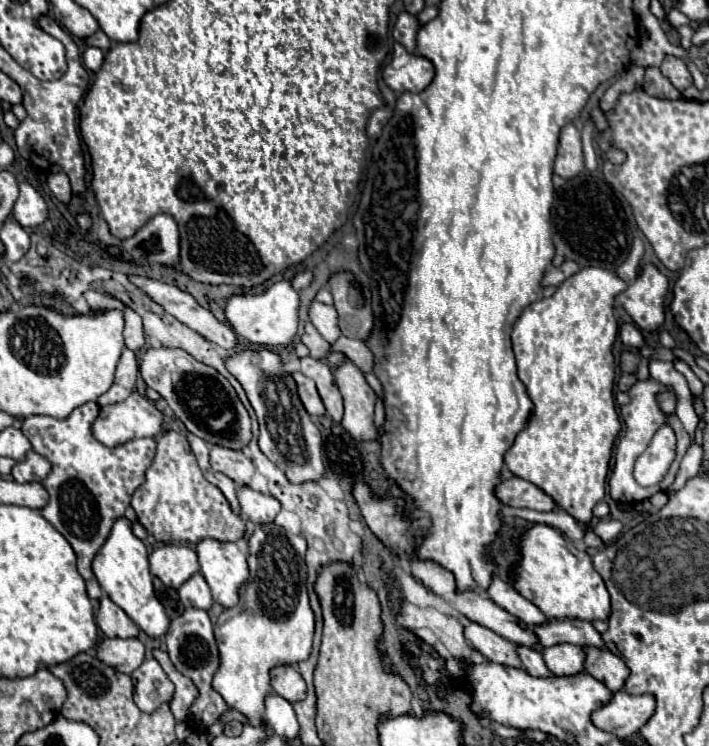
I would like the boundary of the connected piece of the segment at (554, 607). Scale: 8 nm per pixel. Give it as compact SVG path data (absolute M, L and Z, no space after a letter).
M534 524L518 536L520 560L512 570L512 586L518 594L538 606L546 618L582 618L582 620L606 620L610 614L610 596L592 568L586 552L572 554L566 538L552 526Z

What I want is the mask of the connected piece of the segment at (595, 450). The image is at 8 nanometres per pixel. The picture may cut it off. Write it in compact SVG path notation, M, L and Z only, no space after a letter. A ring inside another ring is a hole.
M582 268L550 298L532 302L512 330L518 378L534 402L534 414L504 462L516 478L538 486L580 524L590 524L594 506L606 494L608 464L616 432L620 432L612 392L612 344L618 334L612 306L614 296L626 286L610 270Z

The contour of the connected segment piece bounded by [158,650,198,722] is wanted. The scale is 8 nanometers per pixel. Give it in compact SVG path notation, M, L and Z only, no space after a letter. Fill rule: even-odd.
M160 650L158 658L160 658L160 666L164 668L164 672L168 674L168 678L176 686L174 698L170 702L170 710L172 710L176 722L184 722L188 718L188 708L190 708L192 700L198 696L198 692L194 690L194 684L186 676L182 676L182 674L178 674L178 670L174 670L174 666L172 666L172 662L170 662L170 658L168 658L166 652Z

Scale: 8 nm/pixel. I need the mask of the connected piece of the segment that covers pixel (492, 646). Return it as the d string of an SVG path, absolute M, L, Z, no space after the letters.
M470 622L466 628L464 628L464 636L466 640L490 662L498 662L498 664L504 664L504 666L514 666L514 668L522 668L520 664L520 658L516 654L516 646L498 636L496 632L476 624L476 622Z

